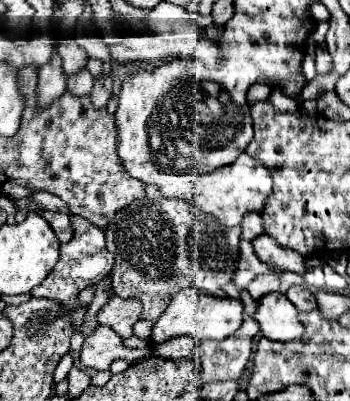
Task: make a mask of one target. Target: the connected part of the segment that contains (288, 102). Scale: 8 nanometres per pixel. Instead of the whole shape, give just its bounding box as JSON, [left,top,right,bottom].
[268,88,298,112]

